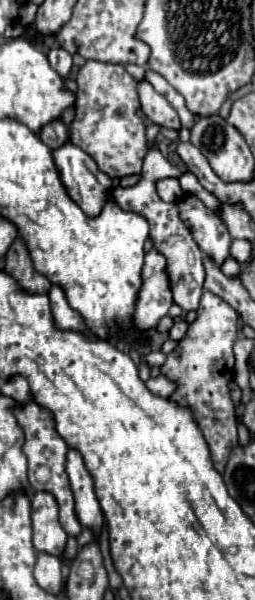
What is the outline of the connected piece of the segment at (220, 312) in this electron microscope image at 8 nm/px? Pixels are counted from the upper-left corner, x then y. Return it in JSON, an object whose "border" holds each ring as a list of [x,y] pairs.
{"border":[[[203,291],[195,323],[189,325],[187,335],[179,341],[179,347],[167,355],[167,361],[161,367],[161,373],[165,377],[171,377],[171,381],[179,385],[171,399],[193,411],[219,473],[223,473],[225,469],[231,445],[237,443],[237,421],[233,409],[235,405],[229,395],[229,381],[233,379],[235,365],[233,343],[237,339],[237,323],[239,315],[231,305],[227,305],[219,295]]]}

